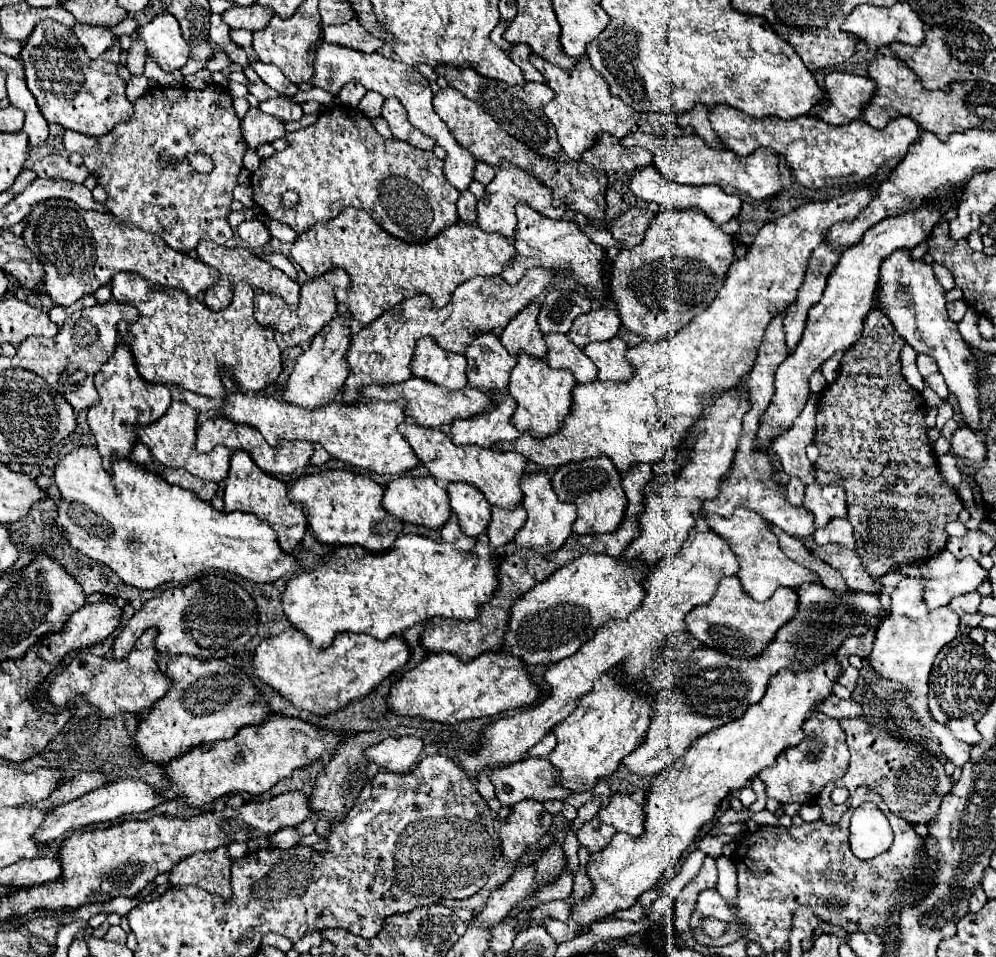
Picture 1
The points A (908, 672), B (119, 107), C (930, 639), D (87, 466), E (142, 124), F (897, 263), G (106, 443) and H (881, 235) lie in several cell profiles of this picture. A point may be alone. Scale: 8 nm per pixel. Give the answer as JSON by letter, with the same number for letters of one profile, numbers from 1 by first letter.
{"A":1,"B":2,"C":1,"D":3,"E":4,"F":5,"G":6,"H":7}

